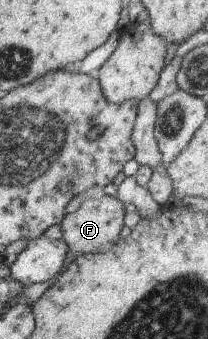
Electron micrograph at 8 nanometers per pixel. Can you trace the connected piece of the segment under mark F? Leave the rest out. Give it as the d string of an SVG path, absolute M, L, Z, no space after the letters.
M99 191L93 192L88 199L84 199L76 211L68 213L60 223L62 229L62 241L68 247L68 253L74 257L86 253L102 253L116 245L119 232L123 227L125 210L117 198L105 195Z

